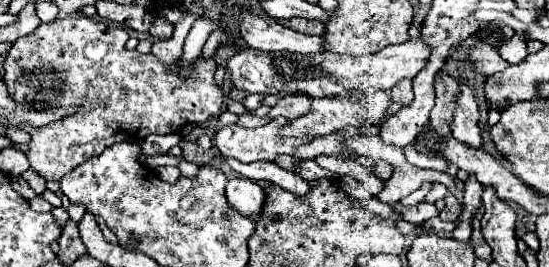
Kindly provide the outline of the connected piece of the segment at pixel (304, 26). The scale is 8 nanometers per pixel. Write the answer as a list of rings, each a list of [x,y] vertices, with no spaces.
[[[290,18],[290,20],[278,20],[282,26],[288,26],[296,32],[302,32],[302,34],[316,34],[316,36],[322,36],[324,34],[324,24],[318,22],[318,20],[306,20],[306,18]]]

